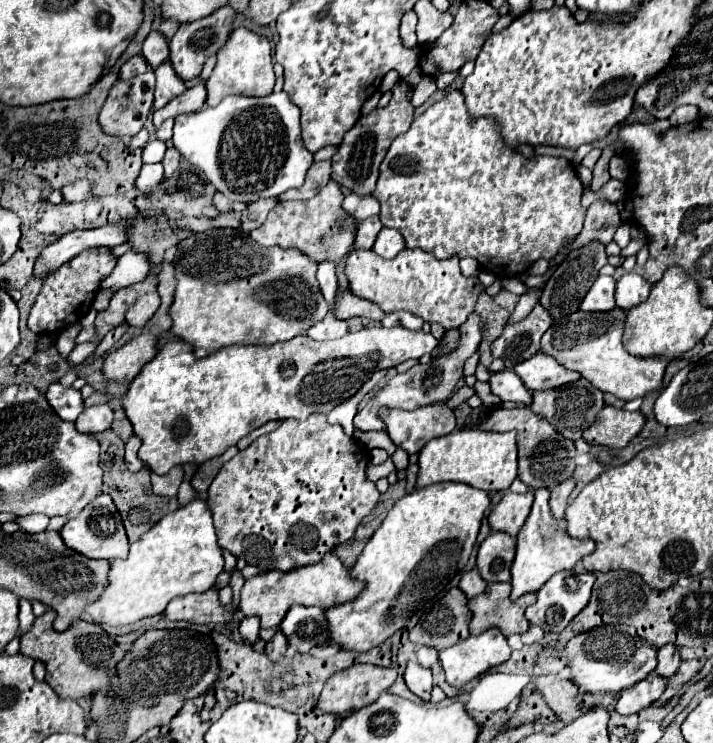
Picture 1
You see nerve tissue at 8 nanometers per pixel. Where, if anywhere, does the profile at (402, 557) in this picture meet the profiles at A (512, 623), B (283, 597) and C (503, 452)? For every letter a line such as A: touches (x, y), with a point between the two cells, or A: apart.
A: apart
B: touches (357, 596)
C: touches (456, 481)

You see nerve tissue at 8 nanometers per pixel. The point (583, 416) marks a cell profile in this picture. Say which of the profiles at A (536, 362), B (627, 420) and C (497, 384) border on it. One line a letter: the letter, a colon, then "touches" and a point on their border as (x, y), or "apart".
A: touches (556, 387)
B: touches (593, 422)
C: touches (531, 397)

